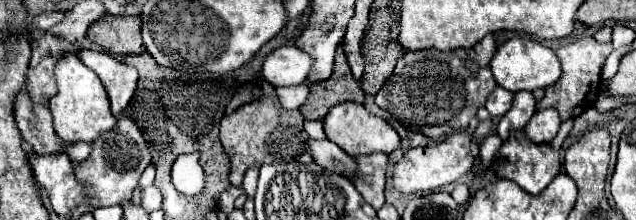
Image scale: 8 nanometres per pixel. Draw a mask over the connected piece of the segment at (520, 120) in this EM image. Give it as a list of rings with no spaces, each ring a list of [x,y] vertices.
[[[529,91],[515,93],[513,107],[501,118],[496,130],[502,141],[509,138],[512,129],[523,129],[529,123],[531,115],[535,113],[535,105],[537,105],[537,101],[535,101],[533,93],[529,93]]]

